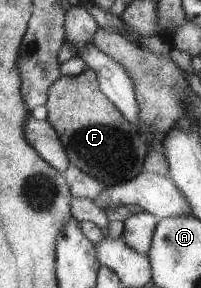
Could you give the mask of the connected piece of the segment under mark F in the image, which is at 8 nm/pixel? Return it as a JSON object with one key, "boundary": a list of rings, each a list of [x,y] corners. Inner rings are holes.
{"boundary":[[[87,66],[78,76],[61,76],[49,88],[48,122],[57,130],[70,163],[108,188],[125,184],[146,172],[145,157],[152,150],[148,138],[129,122],[104,94],[99,74]]]}

